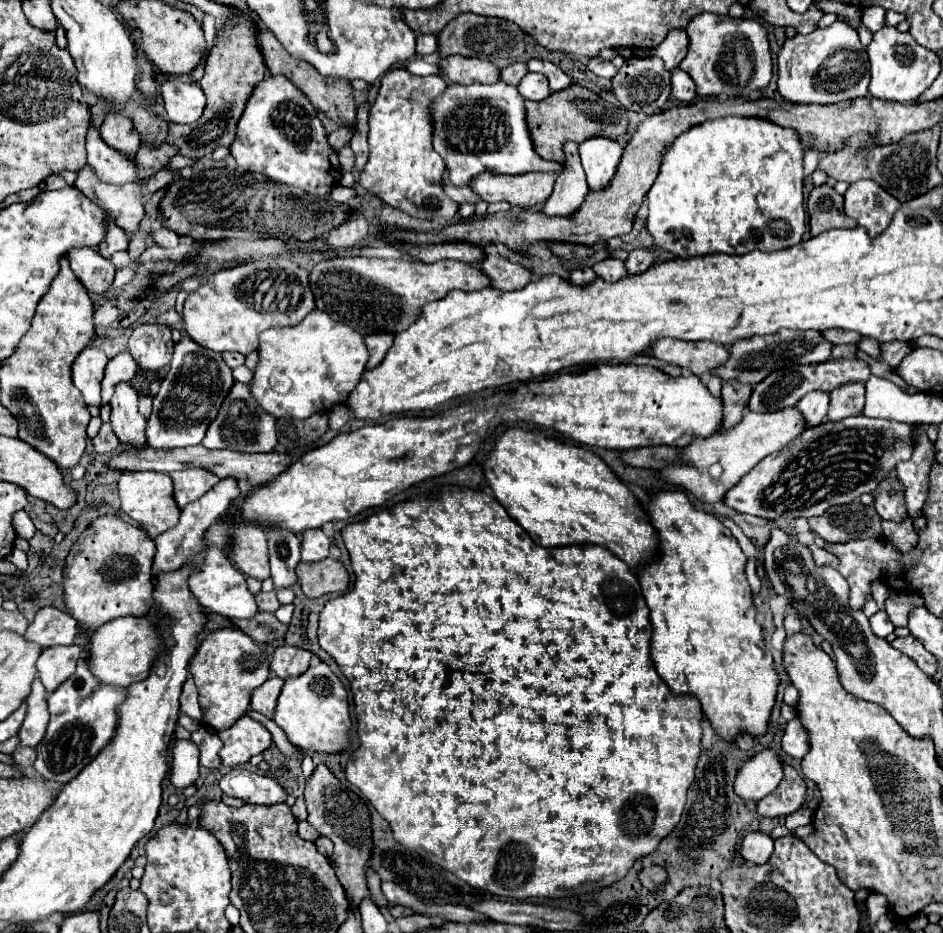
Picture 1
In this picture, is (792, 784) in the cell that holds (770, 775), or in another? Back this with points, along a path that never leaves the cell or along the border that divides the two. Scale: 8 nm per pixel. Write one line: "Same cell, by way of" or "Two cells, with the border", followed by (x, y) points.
Two cells, with the border (754, 805), (780, 785), (780, 782), (783, 780), (782, 766), (784, 763)

